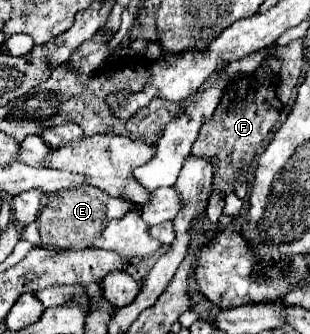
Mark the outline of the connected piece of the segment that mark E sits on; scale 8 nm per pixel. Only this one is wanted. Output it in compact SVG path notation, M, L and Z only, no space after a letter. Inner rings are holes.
M81 186L73 190L61 190L61 194L47 194L41 202L37 218L21 232L23 240L33 242L41 248L85 248L101 236L107 222L121 218L129 212L129 204L121 198L111 198L95 186Z

